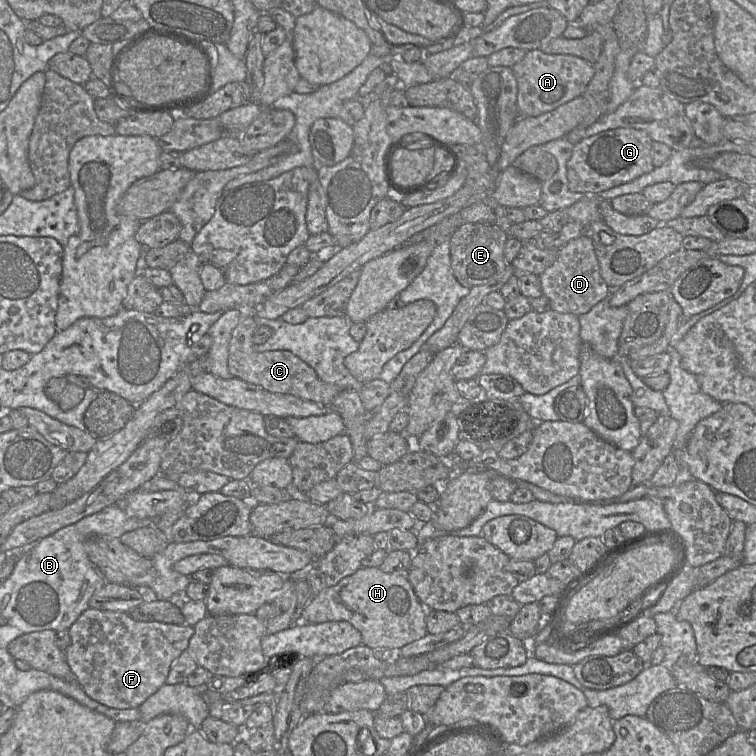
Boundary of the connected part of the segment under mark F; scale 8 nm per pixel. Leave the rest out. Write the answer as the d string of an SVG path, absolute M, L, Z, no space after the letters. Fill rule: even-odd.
M88 607L68 631L71 644L65 658L85 694L110 708L132 709L166 683L171 665L188 648L194 627L136 621L128 613Z

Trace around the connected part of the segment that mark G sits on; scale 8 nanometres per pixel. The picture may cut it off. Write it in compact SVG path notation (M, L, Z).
M617 128L589 136L574 144L572 156L567 162L568 186L572 192L586 195L599 193L630 182L654 170L652 139L634 128Z

